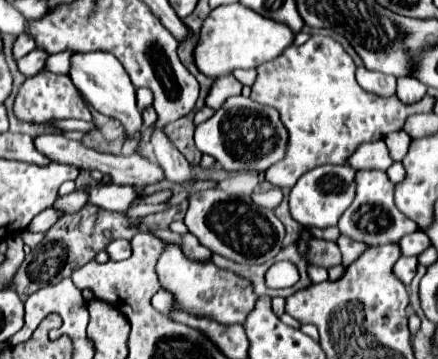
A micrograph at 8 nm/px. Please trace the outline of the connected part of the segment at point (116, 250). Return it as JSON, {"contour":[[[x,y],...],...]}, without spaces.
{"contour":[[[115,239],[113,243],[107,245],[107,253],[111,255],[113,261],[129,259],[131,257],[131,243],[127,239]]]}

